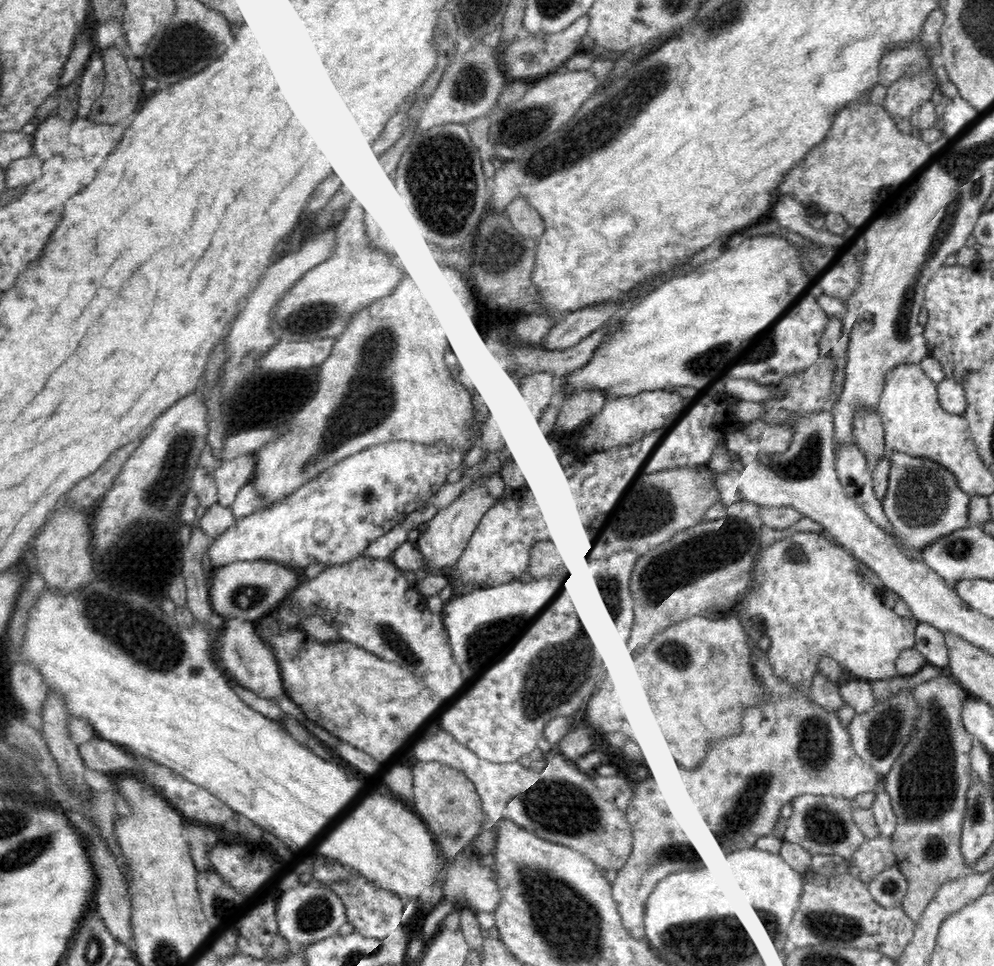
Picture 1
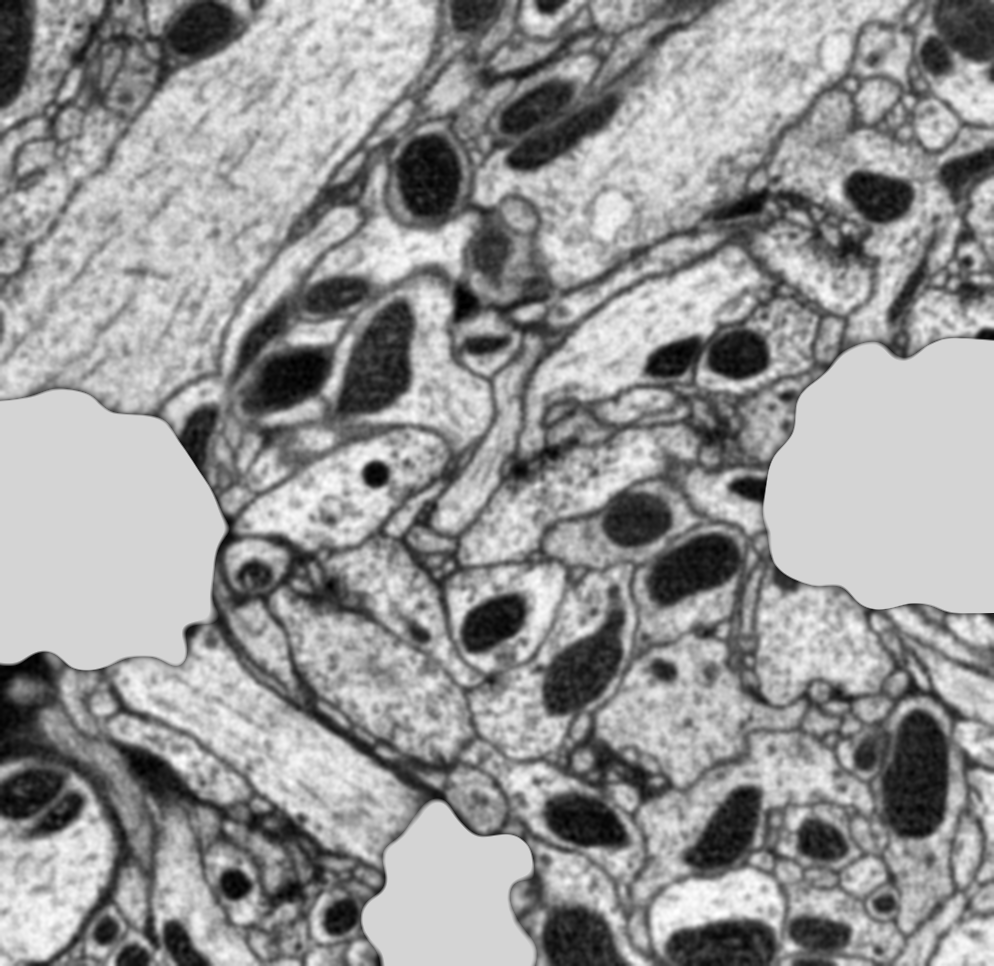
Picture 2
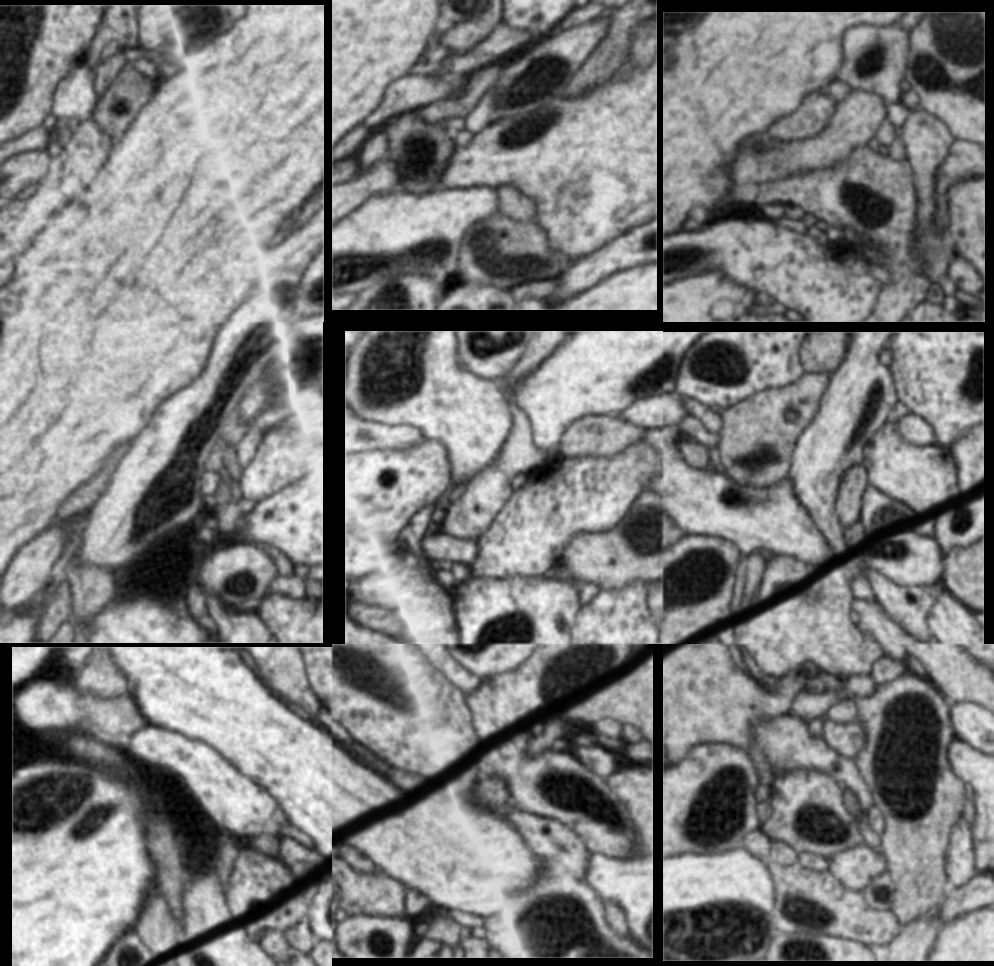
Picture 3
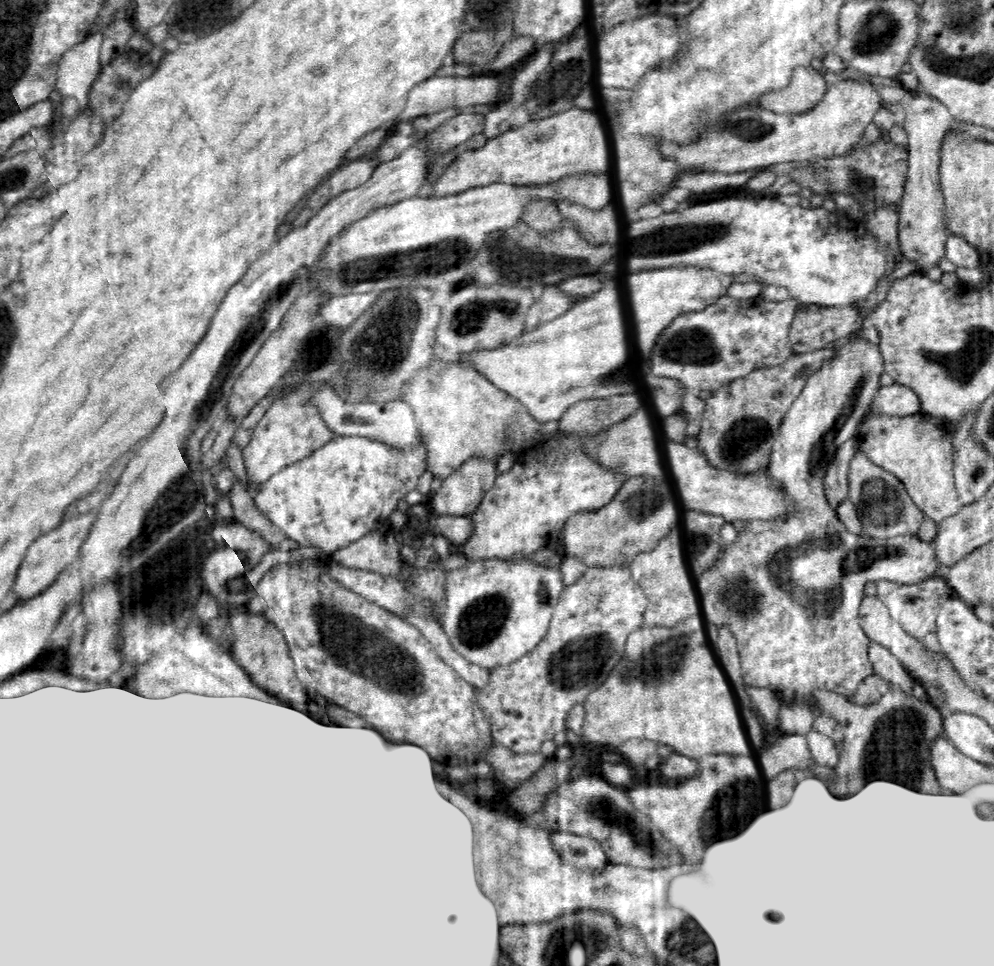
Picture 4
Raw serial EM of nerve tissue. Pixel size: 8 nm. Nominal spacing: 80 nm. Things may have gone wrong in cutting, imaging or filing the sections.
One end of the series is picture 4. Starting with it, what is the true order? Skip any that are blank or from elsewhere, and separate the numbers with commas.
4, 3, 2, 1

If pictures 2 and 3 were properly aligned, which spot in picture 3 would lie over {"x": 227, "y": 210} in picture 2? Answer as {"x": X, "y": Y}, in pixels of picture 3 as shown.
{"x": 224, "y": 222}

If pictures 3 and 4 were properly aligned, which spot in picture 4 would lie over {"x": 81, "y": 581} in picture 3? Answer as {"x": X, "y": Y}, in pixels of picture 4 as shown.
{"x": 91, "y": 581}

